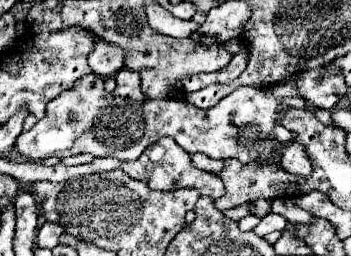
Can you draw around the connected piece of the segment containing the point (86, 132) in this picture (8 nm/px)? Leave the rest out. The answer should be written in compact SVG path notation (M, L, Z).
M86 74L74 84L74 90L60 94L46 106L46 116L32 130L16 138L16 152L28 162L40 164L50 156L66 158L82 152L94 156L112 156L118 160L136 160L146 146L164 136L172 136L188 154L202 152L210 158L236 158L242 164L252 160L276 160L282 170L294 176L310 176L312 162L306 148L298 142L280 142L274 136L274 126L282 116L282 98L296 96L296 76L270 86L240 86L216 106L204 110L186 100L146 100L142 104L114 98L104 90L104 80L98 74Z

